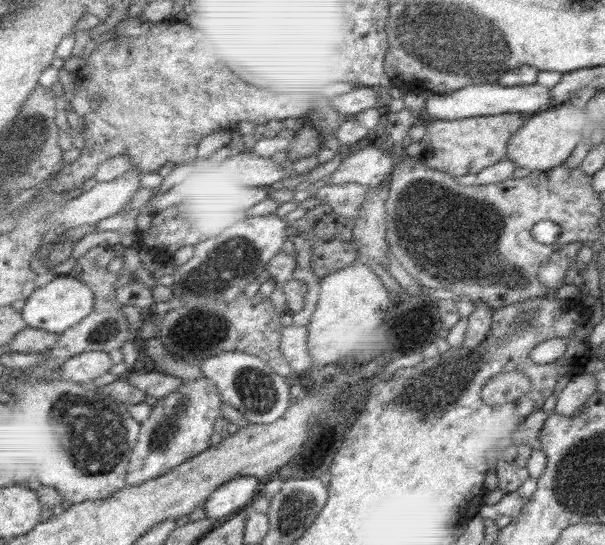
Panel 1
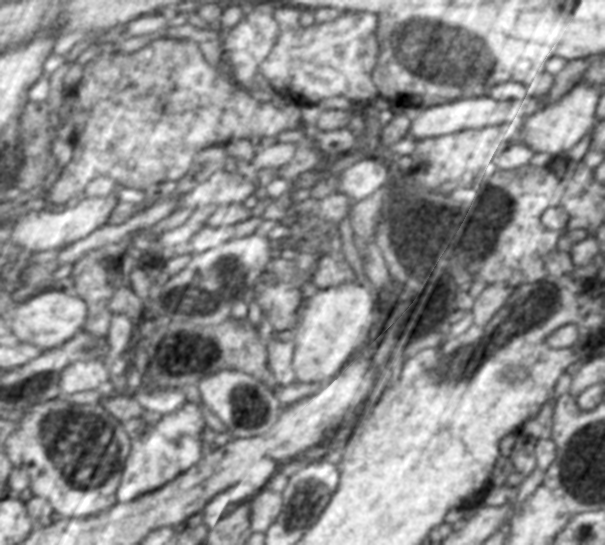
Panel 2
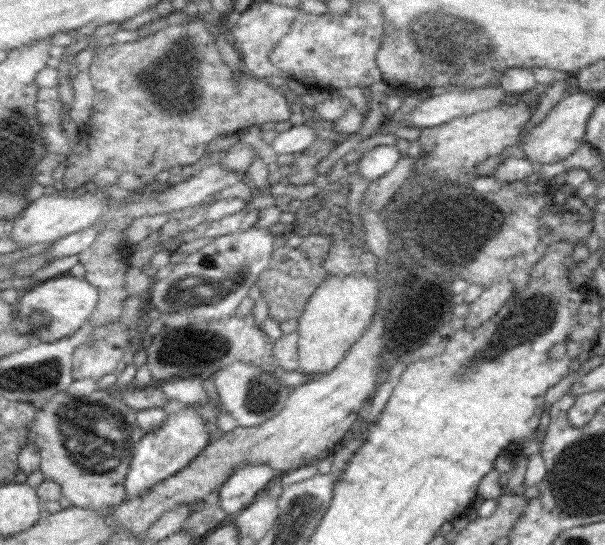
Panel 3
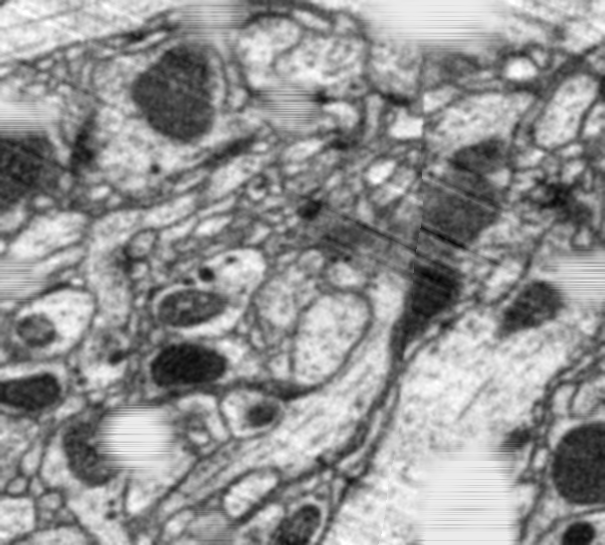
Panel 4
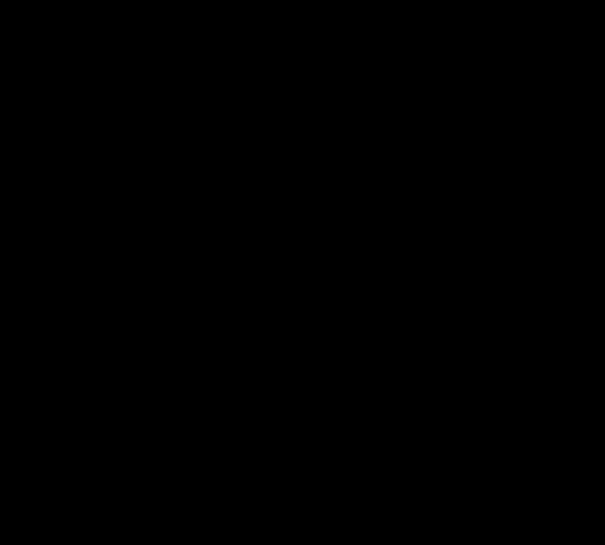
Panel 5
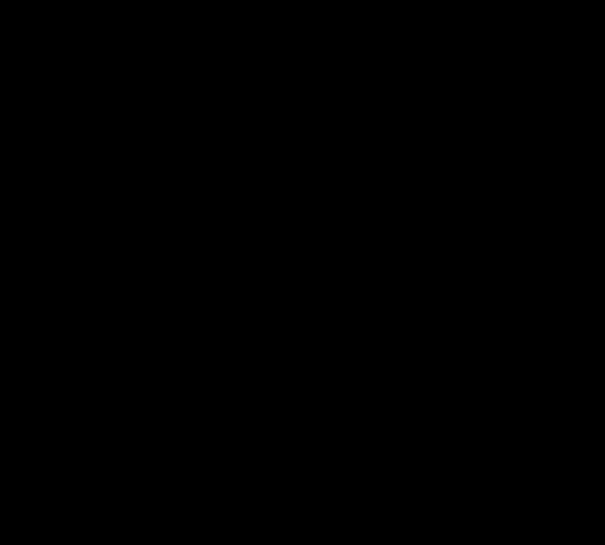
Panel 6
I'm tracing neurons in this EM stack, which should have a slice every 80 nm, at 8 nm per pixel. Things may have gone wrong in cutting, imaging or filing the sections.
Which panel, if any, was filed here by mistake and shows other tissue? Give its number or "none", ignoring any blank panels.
none

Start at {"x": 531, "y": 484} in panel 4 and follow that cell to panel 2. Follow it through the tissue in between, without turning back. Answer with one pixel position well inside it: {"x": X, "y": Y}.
{"x": 487, "y": 519}

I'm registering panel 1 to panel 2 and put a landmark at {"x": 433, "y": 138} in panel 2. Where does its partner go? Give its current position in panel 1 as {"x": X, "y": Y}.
{"x": 442, "y": 124}

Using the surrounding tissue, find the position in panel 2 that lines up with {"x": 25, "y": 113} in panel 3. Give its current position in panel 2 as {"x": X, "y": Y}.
{"x": 16, "y": 127}

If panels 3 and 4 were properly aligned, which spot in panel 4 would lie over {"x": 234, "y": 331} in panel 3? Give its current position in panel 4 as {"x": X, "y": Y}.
{"x": 232, "y": 343}

